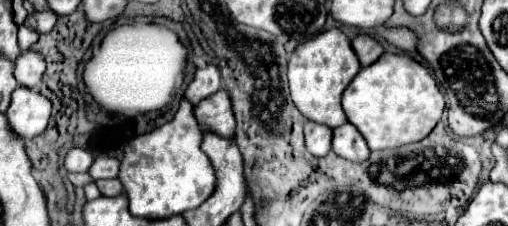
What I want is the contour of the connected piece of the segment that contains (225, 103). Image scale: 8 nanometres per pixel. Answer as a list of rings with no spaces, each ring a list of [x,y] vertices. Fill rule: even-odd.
[[[218,90],[216,94],[210,94],[200,102],[200,106],[194,108],[196,120],[200,122],[200,128],[204,132],[204,126],[212,126],[216,134],[224,134],[224,138],[234,136],[236,130],[236,118],[232,112],[232,98],[226,94],[228,90]]]

